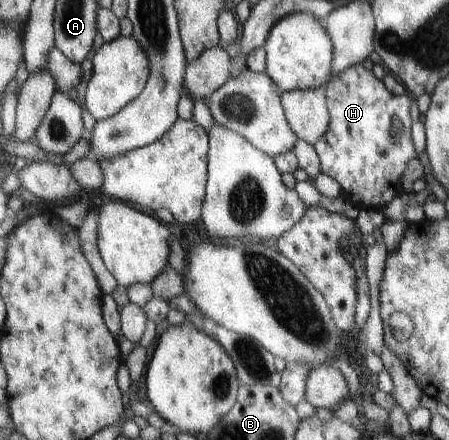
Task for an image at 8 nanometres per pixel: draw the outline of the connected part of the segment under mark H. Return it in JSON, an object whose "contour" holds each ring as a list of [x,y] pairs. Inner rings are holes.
{"contour":[[[357,64],[338,74],[333,74],[327,83],[326,96],[330,109],[330,128],[314,145],[322,163],[322,171],[337,179],[343,186],[343,197],[351,204],[360,208],[380,210],[389,205],[397,196],[403,193],[401,177],[405,173],[407,161],[417,157],[409,135],[409,105],[411,101],[402,95],[391,93],[381,79],[375,77],[372,70],[365,65]],[[393,119],[402,123],[402,133],[395,141],[393,135]]]}

